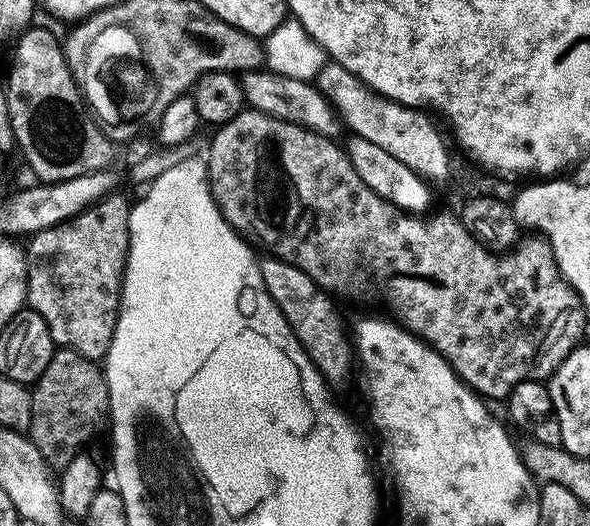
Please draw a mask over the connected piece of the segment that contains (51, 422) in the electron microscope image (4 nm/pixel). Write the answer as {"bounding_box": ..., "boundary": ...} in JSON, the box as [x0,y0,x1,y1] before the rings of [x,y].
{"bounding_box":[28,353,110,469],"boundary":[[[55,353],[48,361],[48,369],[34,384],[30,392],[32,397],[32,421],[28,436],[43,455],[46,466],[61,469],[68,466],[77,455],[83,454],[86,442],[94,435],[94,426],[110,410],[110,394],[103,368],[93,359],[83,359],[73,353]]]}

